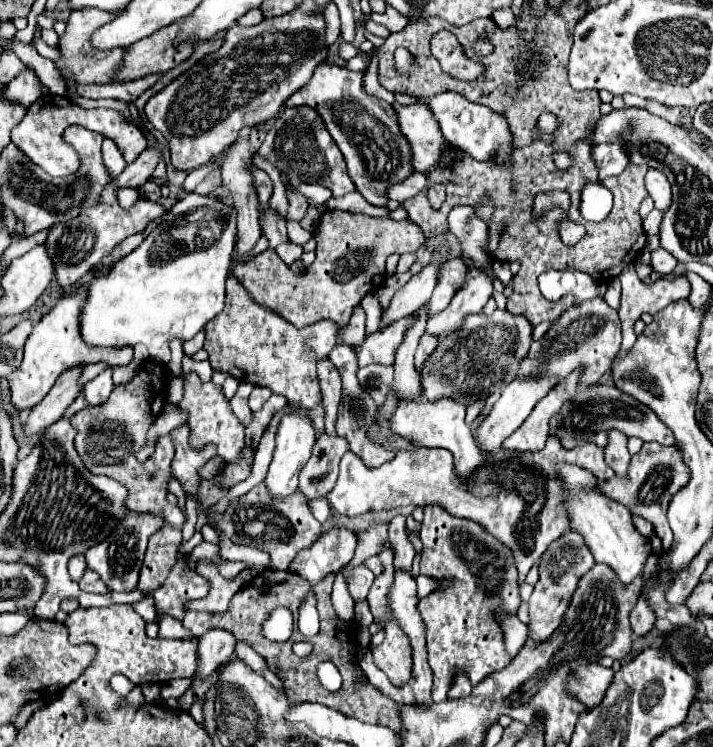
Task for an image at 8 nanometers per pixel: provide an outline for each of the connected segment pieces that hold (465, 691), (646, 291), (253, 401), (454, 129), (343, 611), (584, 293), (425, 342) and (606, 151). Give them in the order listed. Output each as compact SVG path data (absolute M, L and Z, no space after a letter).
M456 671L454 679L452 679L452 685L450 685L450 691L448 691L448 699L466 697L466 695L470 695L470 691L472 691L472 685L470 685L466 673L464 671Z
M634 263L626 265L622 275L620 275L620 281L622 281L622 303L620 303L620 321L622 321L622 347L620 347L620 353L618 355L624 355L632 345L634 345L634 323L640 319L642 313L649 313L654 315L654 313L664 309L666 305L674 303L674 301L680 301L680 299L688 299L690 295L690 283L686 277L674 277L672 281L668 279L660 279L656 281L654 285L644 285L636 271L634 271Z
M254 387L254 391L252 391L250 397L248 397L248 407L250 407L252 411L260 411L262 405L264 405L264 401L266 401L270 395L272 395L272 391L268 391L266 387Z
M394 93L394 97L400 105L414 105L414 103L428 105L428 109L432 111L434 119L438 121L446 141L454 147L460 147L474 159L486 161L486 159L494 157L494 159L498 159L498 163L510 163L510 129L506 127L506 119L502 119L502 115L490 111L488 107L470 103L468 99L464 99L458 93L440 93L434 97L414 97L414 95L406 95L406 93Z
M338 572L335 578L335 587L331 595L332 604L338 617L344 621L351 621L355 618L354 601L345 587L343 575Z
M574 269L542 273L538 284L542 295L550 301L558 300L565 294L572 294L576 303L582 303L606 293L606 283L598 283L590 275Z
M424 333L422 335L418 348L417 348L417 369L420 372L422 368L422 363L430 357L430 353L434 351L434 347L438 345L438 337L430 335L430 333Z
M622 141L610 143L610 145L594 145L592 155L594 155L596 167L598 167L602 179L610 177L610 175L620 175L626 169L626 165L630 163L628 149Z

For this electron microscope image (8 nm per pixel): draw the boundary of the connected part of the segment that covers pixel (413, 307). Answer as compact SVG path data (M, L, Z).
M442 247L438 255L434 255L434 261L430 265L426 265L420 273L412 275L412 279L394 293L388 309L382 313L382 327L388 327L398 319L416 313L426 303L426 299L430 299L434 291L434 283L438 279L438 265L446 261L446 255L448 249Z

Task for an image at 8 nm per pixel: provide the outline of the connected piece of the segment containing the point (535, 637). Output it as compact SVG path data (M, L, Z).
M566 531L560 539L556 539L548 551L538 561L540 567L540 581L534 585L532 597L528 601L528 637L536 643L544 643L550 639L550 635L560 627L562 615L566 607L570 605L570 595L574 593L574 587L578 579L590 571L594 565L594 557L590 555L590 549L582 543L580 535L574 535L574 531Z

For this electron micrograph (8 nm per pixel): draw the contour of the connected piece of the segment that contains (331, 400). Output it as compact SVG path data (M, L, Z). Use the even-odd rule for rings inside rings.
M320 359L318 361L318 381L320 381L320 391L322 391L322 407L324 407L324 425L326 425L326 435L336 435L336 413L340 405L340 375L334 371L334 365L330 359Z

